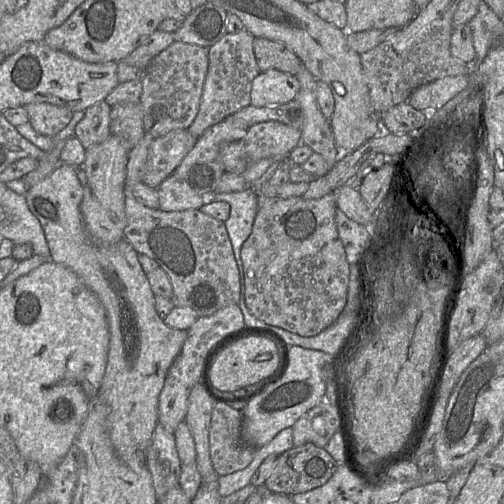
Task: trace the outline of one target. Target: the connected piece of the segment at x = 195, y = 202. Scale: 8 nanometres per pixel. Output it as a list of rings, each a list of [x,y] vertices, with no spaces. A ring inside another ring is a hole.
[[[173,175],[168,176],[157,188],[159,209],[163,211],[183,211],[199,209],[203,205],[202,195]]]

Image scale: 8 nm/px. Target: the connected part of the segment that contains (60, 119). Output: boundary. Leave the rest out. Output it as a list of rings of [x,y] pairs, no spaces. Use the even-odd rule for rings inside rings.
[[[30,103],[25,107],[32,127],[44,136],[59,134],[73,117],[73,112],[68,108],[50,103]]]

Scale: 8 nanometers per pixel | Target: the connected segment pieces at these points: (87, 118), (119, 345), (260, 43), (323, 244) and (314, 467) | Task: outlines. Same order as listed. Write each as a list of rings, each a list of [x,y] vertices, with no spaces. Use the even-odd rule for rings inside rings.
[[[105,100],[88,107],[82,119],[74,128],[74,135],[85,149],[105,141],[110,132],[110,112],[112,107]]]
[[[62,163],[49,176],[28,189],[25,198],[44,230],[50,260],[74,271],[98,297],[106,311],[110,331],[109,353],[97,399],[109,407],[107,429],[116,455],[129,467],[141,468],[147,465],[147,451],[158,423],[159,396],[168,370],[181,352],[188,333],[187,330],[169,327],[159,317],[155,309],[155,295],[138,261],[138,253],[125,237],[118,242],[105,244],[88,235],[81,212],[83,194],[84,188],[77,178],[76,168]]]
[[[255,37],[253,51],[260,71],[278,69],[296,75],[303,66],[296,54],[278,41]]]
[[[334,192],[316,200],[279,199],[258,208],[252,231],[240,251],[245,274],[245,303],[256,318],[302,337],[316,336],[337,320],[347,302],[350,264],[337,231],[335,212]]]
[[[307,443],[278,456],[264,485],[272,493],[291,497],[324,485],[336,468],[337,462],[324,448]]]

